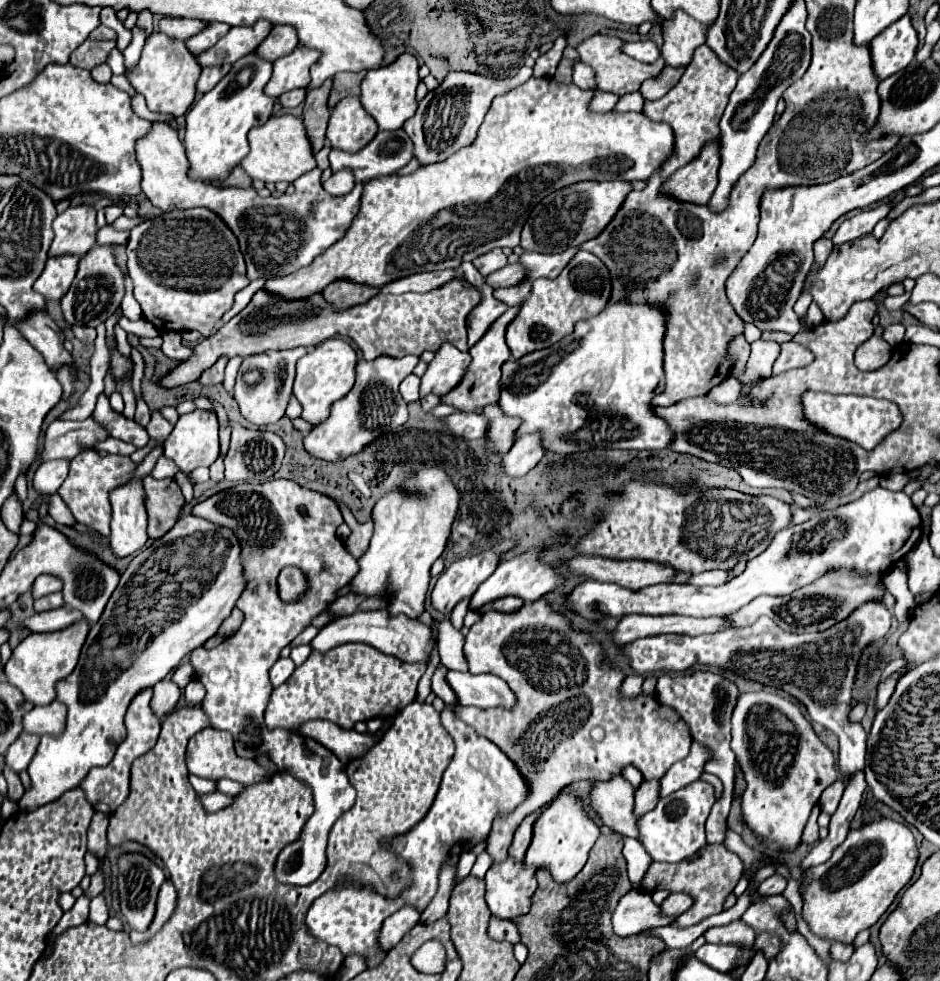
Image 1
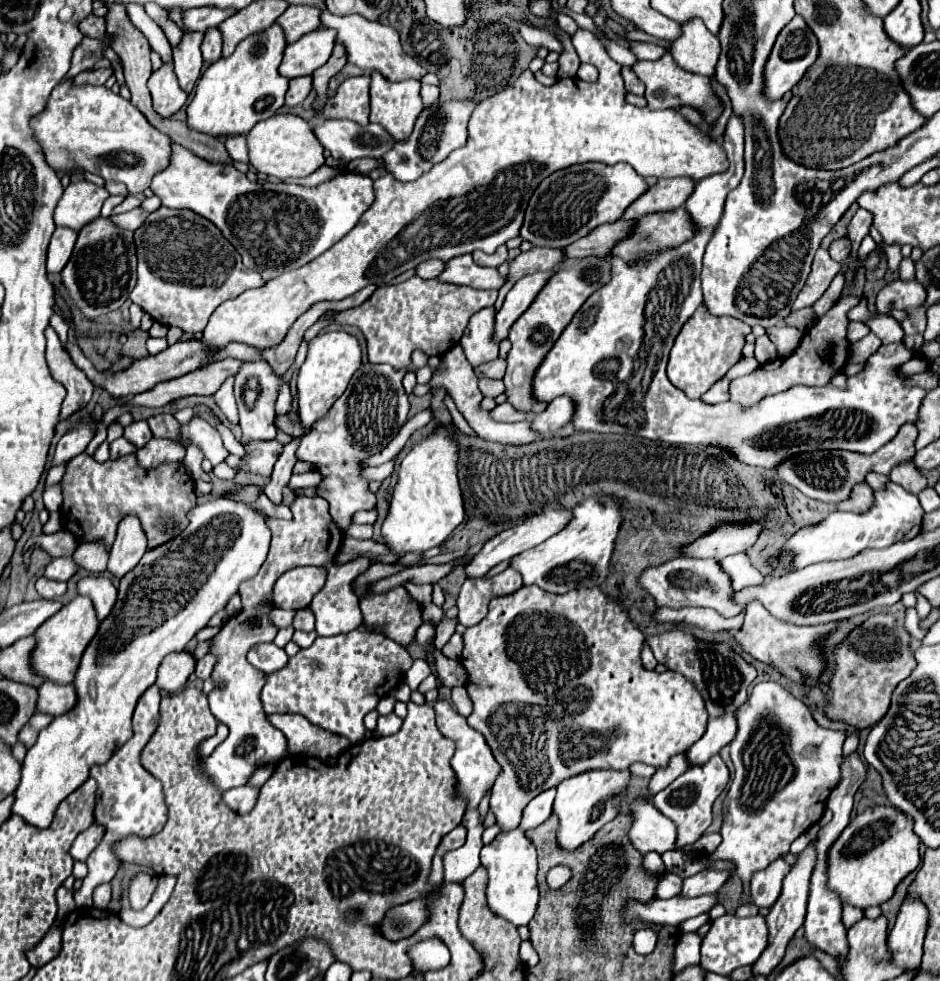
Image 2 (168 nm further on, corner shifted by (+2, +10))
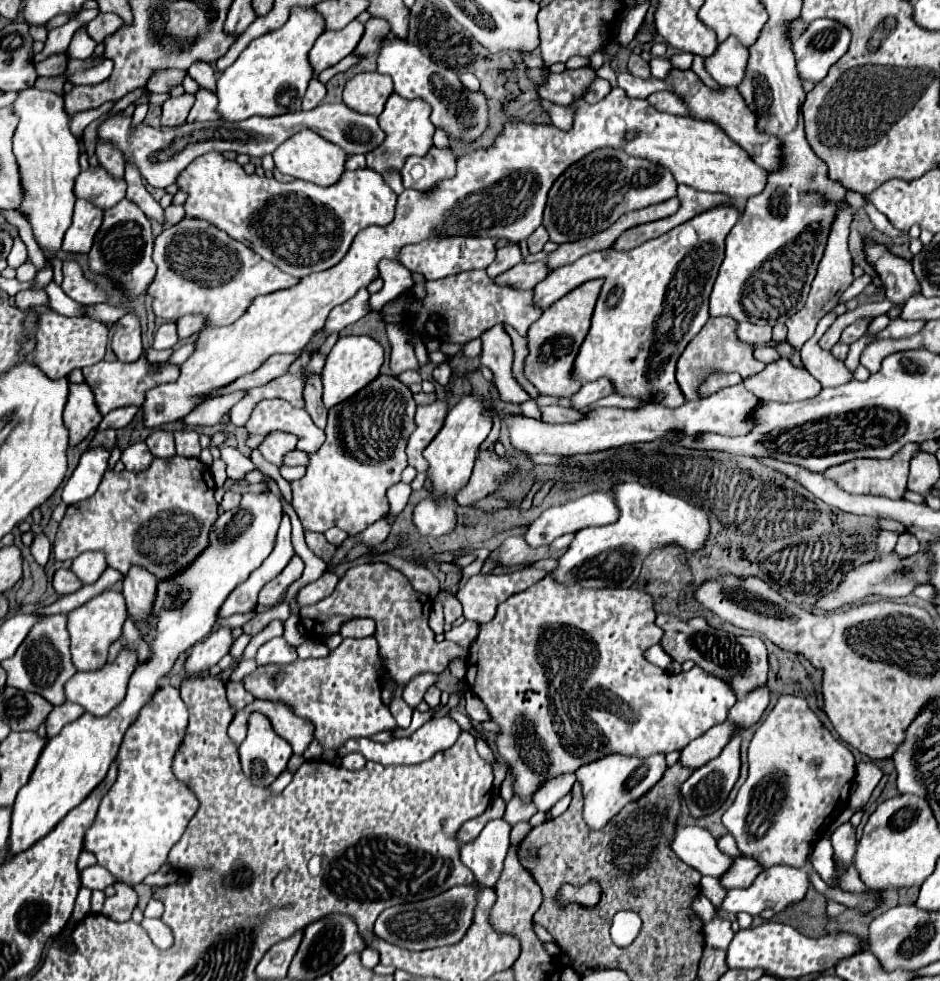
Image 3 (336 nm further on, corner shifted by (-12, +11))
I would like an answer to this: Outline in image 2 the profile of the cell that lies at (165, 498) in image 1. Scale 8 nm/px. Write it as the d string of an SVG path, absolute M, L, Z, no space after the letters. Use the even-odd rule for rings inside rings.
M82 452L80 456L72 458L66 464L66 472L62 478L62 526L66 530L70 530L78 542L86 542L86 540L104 540L108 544L108 548L114 542L116 536L116 526L118 522L126 516L126 514L134 514L140 518L142 528L148 536L148 548L154 548L158 544L168 542L170 538L178 536L180 530L184 530L188 526L188 518L186 512L192 510L196 506L196 494L194 494L194 480L192 476L186 474L182 464L162 464L158 468L152 470L144 470L138 466L134 454L128 454L124 458L116 458L116 460L106 460L104 464L96 462L92 456L88 456L86 452Z

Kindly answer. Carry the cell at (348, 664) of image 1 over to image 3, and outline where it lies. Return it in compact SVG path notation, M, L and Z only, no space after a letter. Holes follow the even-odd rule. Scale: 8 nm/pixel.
M374 637L366 639L344 639L338 649L330 653L330 657L324 659L296 659L288 665L264 665L256 667L254 673L246 675L242 679L244 689L252 693L256 699L268 699L268 701L282 701L292 707L294 713L300 717L306 717L314 723L314 737L326 747L324 761L334 763L336 759L336 747L340 747L348 737L372 737L380 731L392 731L396 727L394 717L390 715L388 707L380 699L380 679L378 671L382 669L382 659L378 653L378 643Z

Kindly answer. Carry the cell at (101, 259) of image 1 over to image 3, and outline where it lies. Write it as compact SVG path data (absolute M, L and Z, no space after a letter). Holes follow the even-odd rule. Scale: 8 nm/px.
M130 199L118 201L114 209L104 211L104 223L94 237L94 245L88 253L90 269L96 273L110 275L120 287L126 289L128 297L140 295L156 275L156 265L152 261L154 235L150 229L150 219L142 213L142 209Z

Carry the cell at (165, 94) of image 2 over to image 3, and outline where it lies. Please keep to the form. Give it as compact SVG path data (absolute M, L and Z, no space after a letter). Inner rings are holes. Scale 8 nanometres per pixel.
M184 93L182 97L170 97L164 107L162 107L162 117L160 123L164 127L178 127L186 123L186 117L194 105L194 95Z

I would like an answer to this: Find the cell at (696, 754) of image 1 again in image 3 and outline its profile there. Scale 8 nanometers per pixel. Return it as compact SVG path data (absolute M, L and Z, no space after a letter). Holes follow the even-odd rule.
M762 685L762 689L754 689L754 693L750 693L748 697L744 697L742 701L738 701L732 709L728 719L736 721L736 725L744 731L746 727L758 723L758 719L762 717L762 713L766 711L766 707L770 705L770 687Z

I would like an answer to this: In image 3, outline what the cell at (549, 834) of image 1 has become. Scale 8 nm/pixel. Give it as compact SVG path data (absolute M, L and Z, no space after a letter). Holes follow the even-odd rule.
M612 753L598 761L592 761L590 765L582 765L582 769L576 771L576 777L584 789L584 821L592 829L602 829L610 821L610 817L614 817L626 803L636 801L644 793L648 793L662 779L664 771L666 771L664 753L650 755L646 759Z

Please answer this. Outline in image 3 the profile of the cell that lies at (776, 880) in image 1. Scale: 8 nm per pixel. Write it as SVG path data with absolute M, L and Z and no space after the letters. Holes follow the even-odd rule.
M776 865L776 867L766 869L762 875L758 875L758 879L748 889L730 889L724 903L722 903L722 909L728 913L742 913L744 911L750 915L758 915L764 909L772 909L772 911L780 913L788 905L800 903L808 891L808 887L810 887L810 881L808 881L808 875L804 869Z

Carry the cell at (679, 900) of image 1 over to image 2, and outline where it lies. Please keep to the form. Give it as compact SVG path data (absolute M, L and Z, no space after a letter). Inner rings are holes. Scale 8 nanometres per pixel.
M702 870L694 876L688 876L684 878L684 884L682 884L682 890L680 890L680 896L702 896L702 894L714 894L722 888L722 884L730 878L728 872L718 872L718 870Z

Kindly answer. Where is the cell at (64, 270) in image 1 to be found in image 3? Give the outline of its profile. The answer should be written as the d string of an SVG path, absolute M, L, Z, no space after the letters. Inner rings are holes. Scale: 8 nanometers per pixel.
M76 201L72 225L64 235L62 249L66 253L88 253L94 241L96 231L102 225L102 209L96 209L96 205L90 205L88 201Z

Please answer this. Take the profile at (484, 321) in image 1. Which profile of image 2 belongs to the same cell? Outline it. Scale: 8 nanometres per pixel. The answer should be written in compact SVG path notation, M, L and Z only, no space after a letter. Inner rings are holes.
M490 306L488 310L480 310L470 318L470 324L466 326L464 336L460 340L470 364L486 364L498 358L498 346L492 344L494 316L496 308Z

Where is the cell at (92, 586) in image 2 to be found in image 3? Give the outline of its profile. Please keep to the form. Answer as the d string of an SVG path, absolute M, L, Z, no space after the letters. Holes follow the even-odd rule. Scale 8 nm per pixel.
M128 619L124 623L124 635L122 635L122 641L126 643L127 647L136 651L138 661L145 662L150 658L150 649L145 642L141 631L136 629L136 625Z

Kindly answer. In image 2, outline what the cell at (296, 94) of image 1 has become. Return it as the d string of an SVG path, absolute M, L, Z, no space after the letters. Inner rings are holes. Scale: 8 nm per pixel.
M302 76L302 78L292 78L290 88L286 94L286 106L296 106L300 104L312 90L312 76Z

